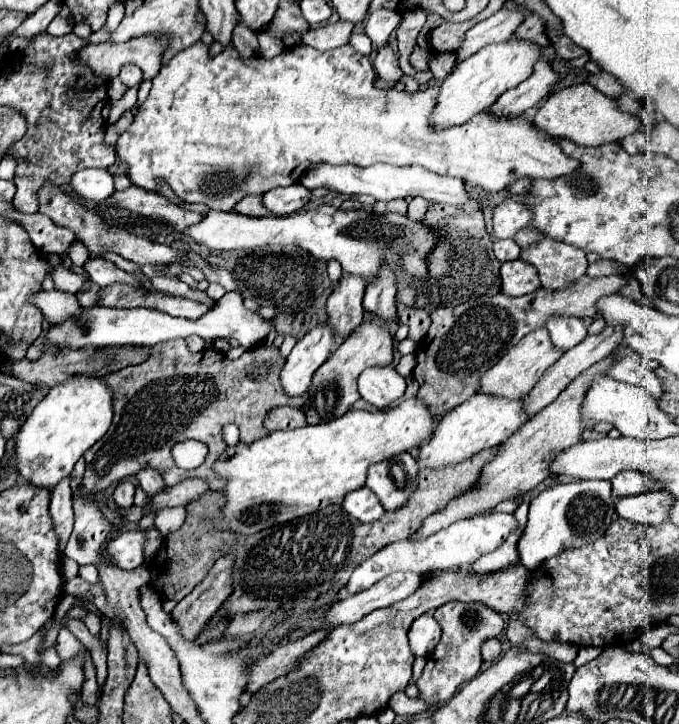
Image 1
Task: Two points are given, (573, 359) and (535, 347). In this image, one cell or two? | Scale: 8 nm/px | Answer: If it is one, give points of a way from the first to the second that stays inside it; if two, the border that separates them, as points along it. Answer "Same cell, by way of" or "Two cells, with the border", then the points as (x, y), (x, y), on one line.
Two cells, with the border (523, 399), (542, 377), (542, 374), (562, 356), (562, 353)

